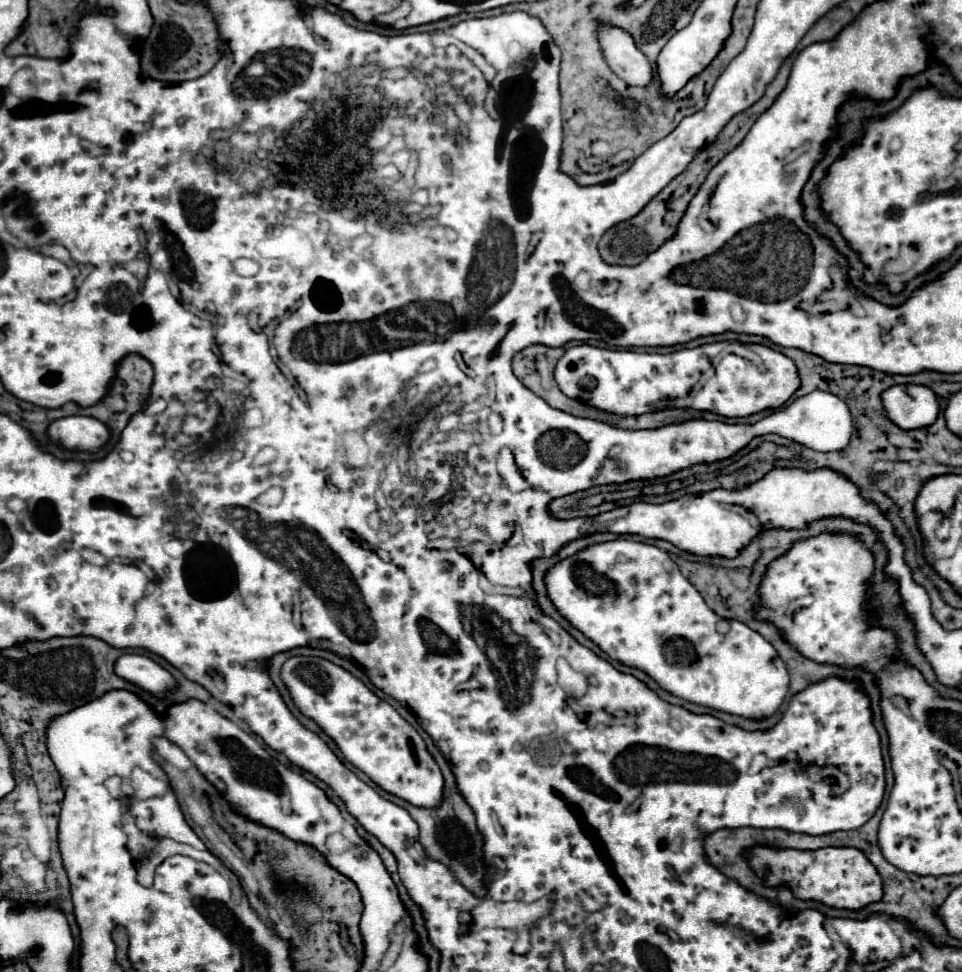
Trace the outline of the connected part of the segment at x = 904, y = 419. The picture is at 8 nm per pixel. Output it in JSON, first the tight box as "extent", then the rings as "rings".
{"extent":[881,386,939,430],"rings":[[[891,386],[881,398],[891,422],[903,430],[931,426],[939,416],[939,402],[929,386]]]}

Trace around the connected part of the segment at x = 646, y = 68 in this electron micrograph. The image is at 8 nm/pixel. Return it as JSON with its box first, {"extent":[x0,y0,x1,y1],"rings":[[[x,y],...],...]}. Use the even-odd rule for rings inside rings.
{"extent":[599,28,653,86],"rings":[[[603,28],[599,34],[607,64],[629,86],[647,86],[653,80],[653,68],[645,54],[633,44],[633,38],[621,28]]]}

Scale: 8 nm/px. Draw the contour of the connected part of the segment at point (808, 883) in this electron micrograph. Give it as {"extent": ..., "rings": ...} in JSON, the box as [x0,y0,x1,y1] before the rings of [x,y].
{"extent":[749,846,883,910],"rings":[[[757,846],[749,850],[751,868],[765,878],[767,886],[787,884],[803,900],[819,900],[833,908],[857,910],[881,900],[883,886],[875,866],[857,848],[819,848],[819,850],[775,850]]]}

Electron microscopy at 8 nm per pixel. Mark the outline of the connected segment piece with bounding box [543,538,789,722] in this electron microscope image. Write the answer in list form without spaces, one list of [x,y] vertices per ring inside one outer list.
[[[623,538],[591,544],[585,550],[559,560],[545,572],[543,582],[547,598],[573,628],[595,642],[611,660],[643,670],[673,696],[757,722],[773,716],[787,696],[789,674],[775,648],[761,634],[737,620],[729,621],[730,630],[719,632],[719,616],[709,610],[671,556],[657,546]]]

